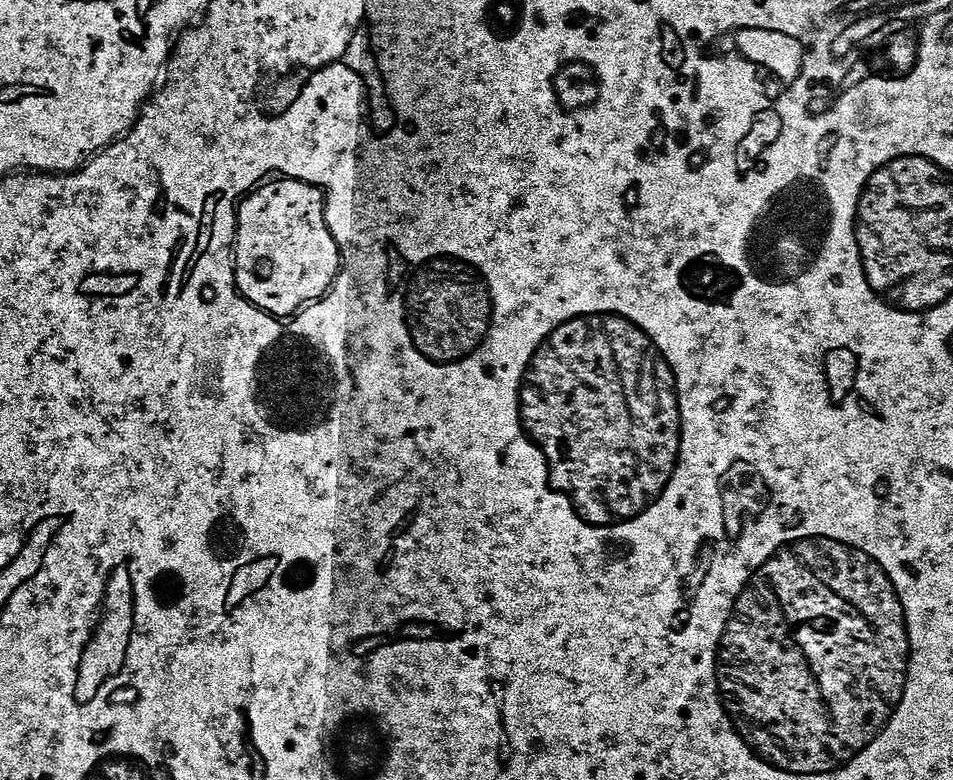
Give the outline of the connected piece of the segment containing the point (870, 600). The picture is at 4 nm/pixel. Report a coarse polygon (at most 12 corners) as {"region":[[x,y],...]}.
{"region":[[829,540],[774,591],[848,734],[891,726],[912,624],[880,556]]}

